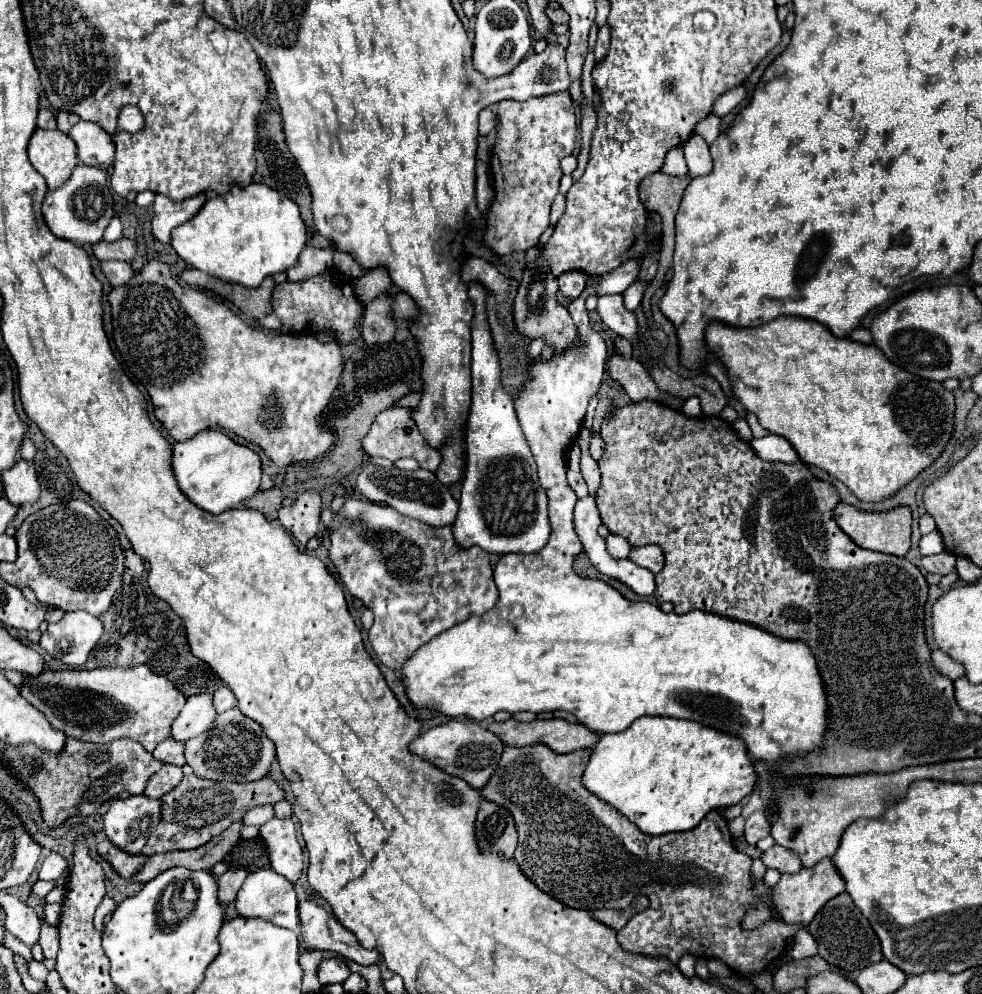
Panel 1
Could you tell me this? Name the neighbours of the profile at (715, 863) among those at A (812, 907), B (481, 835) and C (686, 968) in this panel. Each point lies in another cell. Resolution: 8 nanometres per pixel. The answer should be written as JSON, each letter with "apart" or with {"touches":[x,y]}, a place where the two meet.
{"A":{"touches":[778,914]},"B":{"touches":[511,818]},"C":{"touches":[684,955]}}

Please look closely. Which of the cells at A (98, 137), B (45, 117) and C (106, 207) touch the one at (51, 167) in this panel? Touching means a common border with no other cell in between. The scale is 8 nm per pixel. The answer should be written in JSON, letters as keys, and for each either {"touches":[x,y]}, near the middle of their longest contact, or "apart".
{"A":{"touches":[75,147]},"B":{"touches":[46,129]},"C":{"touches":[66,180]}}

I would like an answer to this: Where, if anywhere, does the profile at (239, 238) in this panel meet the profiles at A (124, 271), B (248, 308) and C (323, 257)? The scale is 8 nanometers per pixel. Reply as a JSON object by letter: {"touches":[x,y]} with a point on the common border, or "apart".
{"A":"apart","B":{"touches":[229,280]},"C":{"touches":[297,259]}}

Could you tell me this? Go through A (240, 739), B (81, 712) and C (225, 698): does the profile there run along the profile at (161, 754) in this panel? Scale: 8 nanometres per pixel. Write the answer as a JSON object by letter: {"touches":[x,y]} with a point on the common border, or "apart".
{"A":{"touches":[183,753]},"B":{"touches":[159,743]},"C":"apart"}

